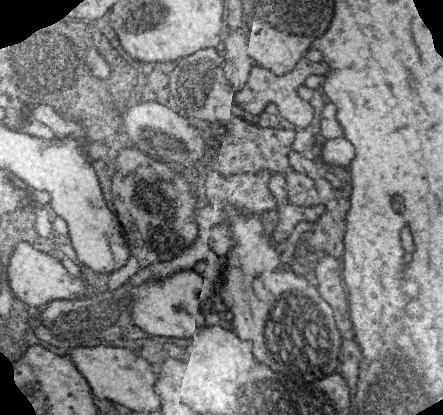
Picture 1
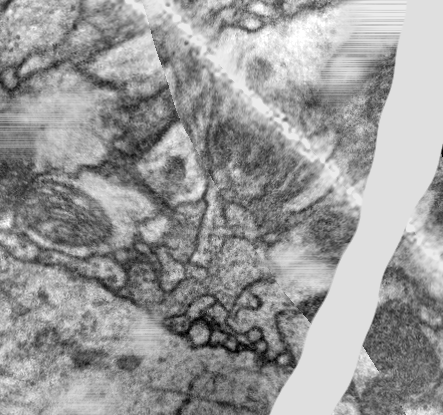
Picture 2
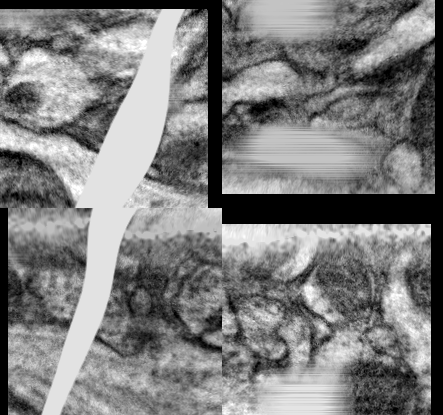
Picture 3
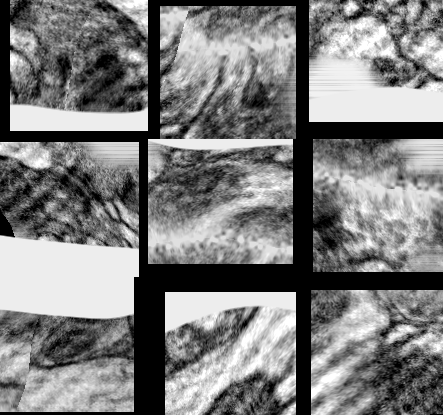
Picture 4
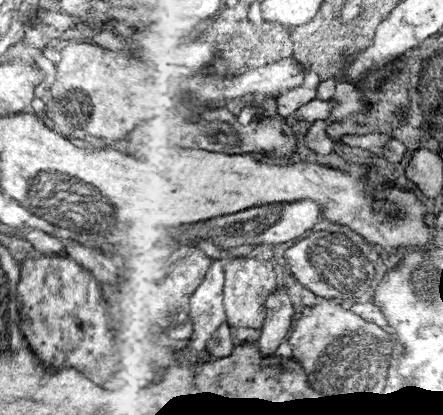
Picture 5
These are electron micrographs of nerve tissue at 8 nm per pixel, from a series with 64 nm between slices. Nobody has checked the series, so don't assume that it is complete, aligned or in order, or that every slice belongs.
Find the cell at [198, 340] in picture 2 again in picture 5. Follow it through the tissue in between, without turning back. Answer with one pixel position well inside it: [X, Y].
[180, 332]

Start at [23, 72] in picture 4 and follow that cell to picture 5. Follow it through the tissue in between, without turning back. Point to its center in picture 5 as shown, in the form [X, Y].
[317, 108]

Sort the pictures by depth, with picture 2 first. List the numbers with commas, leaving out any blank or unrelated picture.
2, 1, 3, 5, 4

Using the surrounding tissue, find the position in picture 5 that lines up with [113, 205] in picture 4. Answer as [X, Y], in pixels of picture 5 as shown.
[320, 84]

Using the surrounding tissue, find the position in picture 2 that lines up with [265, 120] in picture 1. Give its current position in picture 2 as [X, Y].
[248, 294]

